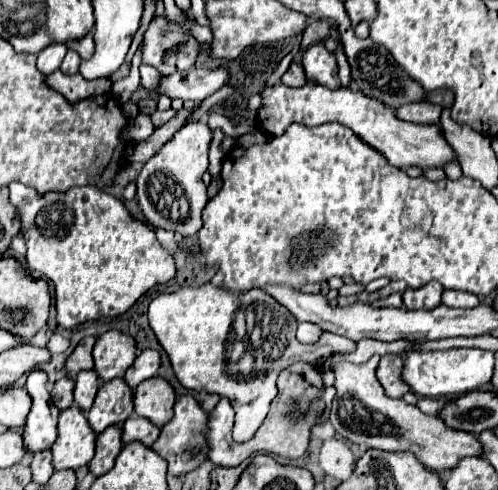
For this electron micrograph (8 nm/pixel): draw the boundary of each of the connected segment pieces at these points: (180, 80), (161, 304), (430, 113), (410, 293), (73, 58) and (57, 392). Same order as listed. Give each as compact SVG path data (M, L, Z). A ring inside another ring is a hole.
M192 68L188 72L174 72L170 76L164 76L158 84L158 94L170 96L170 100L180 98L180 100L192 100L192 102L202 102L206 96L214 94L224 86L228 78L226 68L216 68L216 70L198 70Z
M210 282L204 286L196 286L196 288L194 286L180 288L178 292L172 292L172 294L160 294L158 298L154 298L150 302L148 322L150 322L150 328L154 330L160 346L166 350L178 382L186 390L194 390L194 392L204 390L208 394L226 396L232 402L234 412L236 412L232 438L236 442L250 440L254 436L254 432L258 430L258 426L262 424L262 420L266 418L266 414L270 410L270 402L276 396L276 378L278 378L280 370L288 368L290 364L294 364L298 360L322 366L334 352L352 352L356 346L354 342L344 340L342 336L336 336L330 332L324 332L314 344L300 344L294 336L296 334L294 316L269 294L262 292L262 289L254 288L246 294L232 296L224 288L218 288ZM254 303L268 304L272 310L285 314L288 324L282 328L282 332L278 332L278 336L272 334L274 342L272 342L270 368L262 376L242 381L226 374L225 342L232 326L232 320L234 320L234 312L246 304ZM280 352L282 352L282 356L274 356Z
M418 102L418 104L404 104L396 110L396 116L404 122L414 122L414 124L436 124L440 126L440 112L442 108L436 104L428 102Z
M432 280L430 284L424 284L422 288L408 288L402 296L404 296L404 306L406 310L432 310L436 306L440 306L442 300L442 284L438 284L436 280Z
M68 50L68 54L64 56L64 60L62 60L62 66L60 66L60 72L64 72L64 74L78 74L78 68L80 68L80 56L78 56L78 52L74 52L74 50Z
M68 376L60 378L54 386L52 386L52 402L54 406L62 412L70 406L74 406L74 398L72 398L72 392L74 392L74 380L70 380Z

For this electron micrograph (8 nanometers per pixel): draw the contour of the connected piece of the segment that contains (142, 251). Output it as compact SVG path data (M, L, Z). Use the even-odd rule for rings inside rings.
M12 182L8 189L9 200L22 218L28 268L54 284L58 324L62 328L120 316L146 290L174 278L174 256L160 246L154 228L134 220L118 198L96 186L48 192L46 196L20 182Z

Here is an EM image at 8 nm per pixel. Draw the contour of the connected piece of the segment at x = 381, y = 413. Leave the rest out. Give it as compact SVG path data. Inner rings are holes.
M372 356L364 364L352 362L336 362L334 364L334 388L336 398L332 402L330 422L334 430L344 436L344 440L354 442L364 448L378 448L386 452L412 452L426 468L430 470L448 470L458 464L458 460L466 456L482 456L482 444L474 434L450 430L436 416L428 416L418 408L406 404L404 400L392 400L384 396L380 382L376 380L376 364L378 358Z

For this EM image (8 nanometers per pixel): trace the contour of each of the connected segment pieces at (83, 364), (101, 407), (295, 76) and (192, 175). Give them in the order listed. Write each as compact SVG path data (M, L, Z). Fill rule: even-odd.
M86 336L80 340L80 344L74 348L74 352L66 360L66 374L70 378L76 378L78 372L82 370L92 370L92 346L94 346L94 336Z
M114 378L104 382L98 390L94 406L86 414L90 428L96 434L104 432L104 428L114 424L124 424L132 416L132 390L124 378Z
M292 62L292 64L290 64L290 68L286 70L286 74L282 76L282 82L284 82L286 86L292 86L292 88L300 88L300 86L304 86L304 84L306 84L304 68L302 68L300 64Z
M204 122L182 126L174 138L150 158L136 178L138 204L152 226L160 226L180 236L194 236L202 228L202 208L208 204L202 174L208 170L208 148L212 130Z

